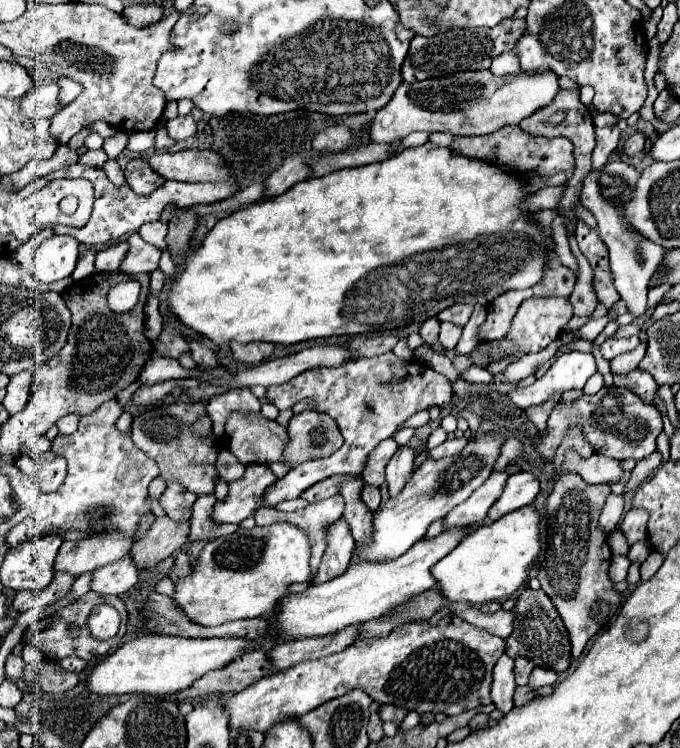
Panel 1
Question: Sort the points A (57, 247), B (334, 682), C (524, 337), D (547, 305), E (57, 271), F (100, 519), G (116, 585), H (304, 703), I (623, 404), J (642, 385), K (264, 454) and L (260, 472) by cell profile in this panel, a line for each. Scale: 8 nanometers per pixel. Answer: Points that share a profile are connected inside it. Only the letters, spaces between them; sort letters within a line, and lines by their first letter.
A E
B H
C D
F
G
I
J
K
L

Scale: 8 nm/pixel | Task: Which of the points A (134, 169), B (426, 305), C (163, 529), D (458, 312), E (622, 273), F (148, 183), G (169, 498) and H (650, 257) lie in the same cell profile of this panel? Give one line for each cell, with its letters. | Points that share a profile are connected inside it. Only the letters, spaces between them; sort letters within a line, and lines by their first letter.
A F
B
C
D
E H
G

